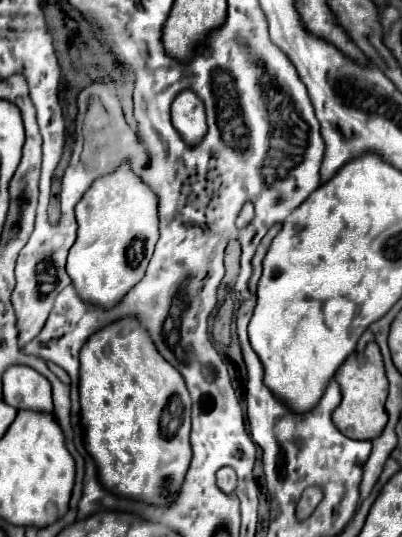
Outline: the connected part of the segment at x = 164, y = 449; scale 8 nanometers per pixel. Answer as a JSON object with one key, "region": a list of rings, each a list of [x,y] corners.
{"region":[[[120,318],[108,326],[104,326],[102,330],[94,332],[86,344],[80,350],[80,424],[84,428],[84,446],[90,452],[90,456],[96,460],[98,466],[98,478],[102,482],[102,486],[110,492],[122,494],[122,496],[130,496],[136,500],[146,500],[150,504],[158,504],[158,506],[168,506],[174,502],[176,492],[184,480],[184,474],[190,466],[190,458],[192,458],[192,450],[190,450],[190,442],[188,442],[188,434],[190,434],[190,394],[186,390],[184,378],[182,374],[168,364],[162,354],[158,354],[150,334],[146,332],[146,328],[140,324],[138,318]]]}

